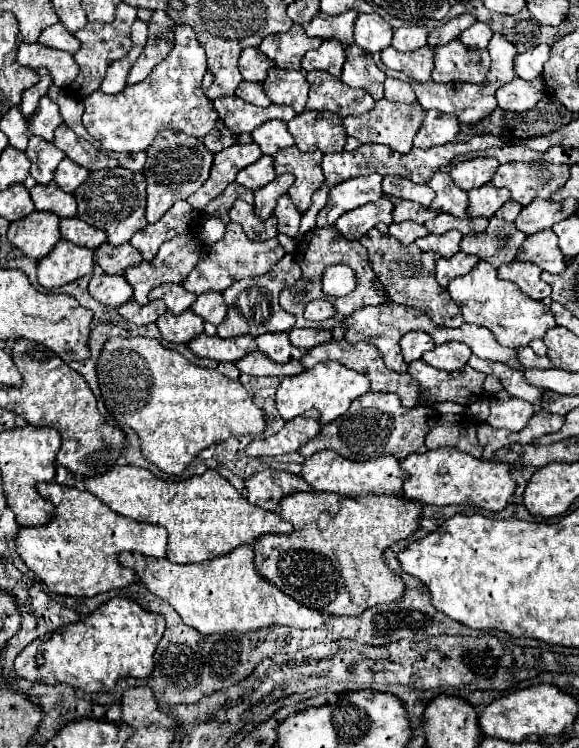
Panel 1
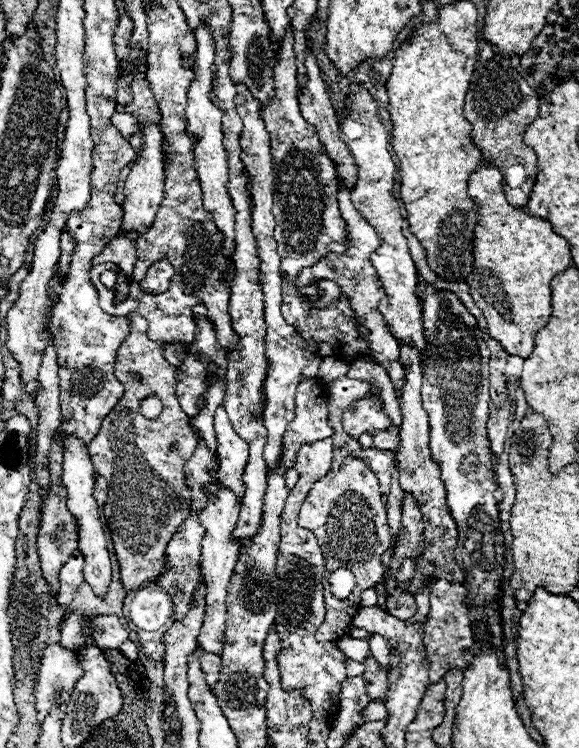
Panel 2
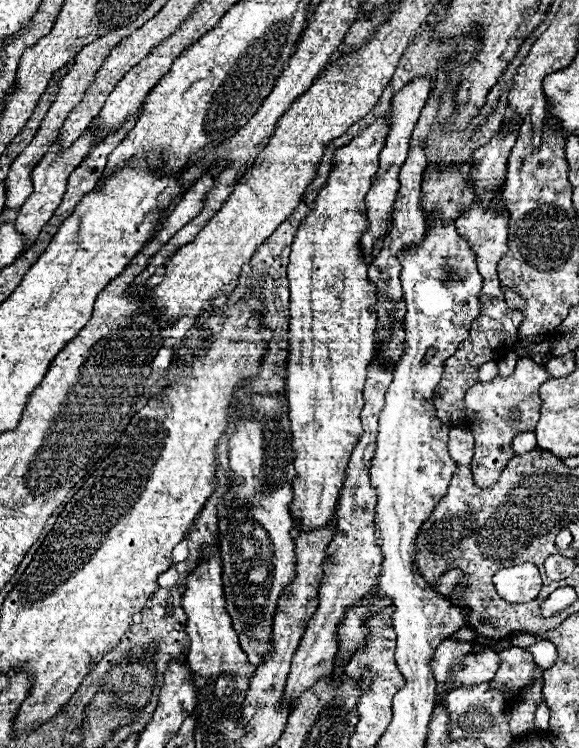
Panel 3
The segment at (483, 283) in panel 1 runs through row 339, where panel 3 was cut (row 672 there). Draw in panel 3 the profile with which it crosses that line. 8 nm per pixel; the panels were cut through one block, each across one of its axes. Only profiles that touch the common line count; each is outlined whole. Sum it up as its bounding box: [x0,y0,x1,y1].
[490,648,538,694]

